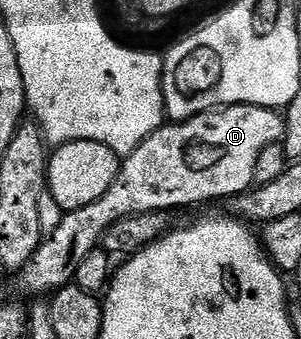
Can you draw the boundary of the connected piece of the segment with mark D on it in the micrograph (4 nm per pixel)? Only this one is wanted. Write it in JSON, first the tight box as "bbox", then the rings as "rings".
{"bbox":[16,106,285,295],"rings":[[[227,106],[204,110],[186,122],[170,121],[161,126],[135,152],[122,161],[121,170],[115,176],[111,188],[103,192],[95,204],[87,204],[87,208],[75,208],[62,213],[59,228],[48,231],[42,237],[39,248],[31,256],[31,260],[22,270],[16,271],[17,290],[21,294],[50,295],[61,289],[62,286],[73,282],[75,272],[79,272],[79,264],[87,252],[101,246],[101,238],[119,220],[127,216],[135,216],[143,212],[164,210],[174,212],[180,206],[197,206],[200,202],[213,202],[216,198],[228,200],[242,194],[253,186],[255,164],[259,161],[259,152],[267,148],[267,144],[281,142],[285,137],[285,120],[276,109],[268,106]]]}

